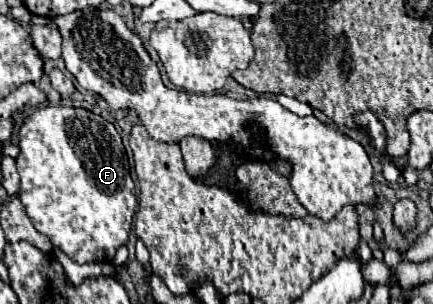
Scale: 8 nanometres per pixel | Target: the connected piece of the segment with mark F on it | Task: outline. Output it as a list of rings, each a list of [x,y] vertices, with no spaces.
[[[44,106],[38,108],[32,116],[28,116],[20,126],[18,148],[20,148],[20,154],[16,158],[20,174],[18,196],[34,228],[46,234],[50,242],[58,246],[76,264],[112,262],[116,250],[128,240],[132,218],[138,206],[124,144],[114,124],[84,108]]]

